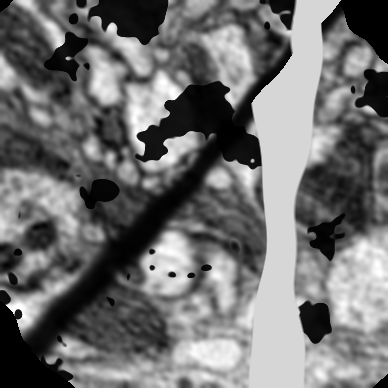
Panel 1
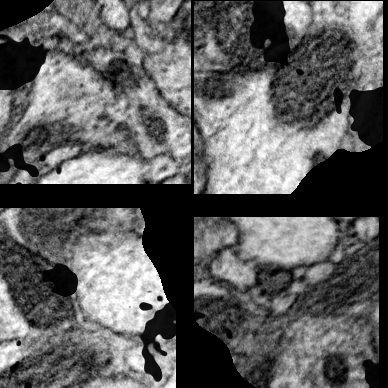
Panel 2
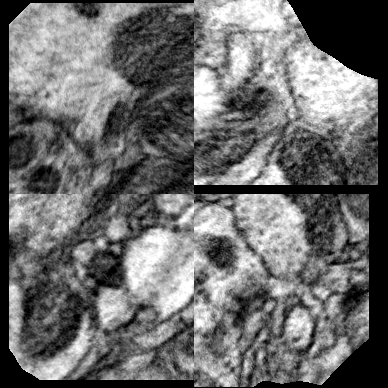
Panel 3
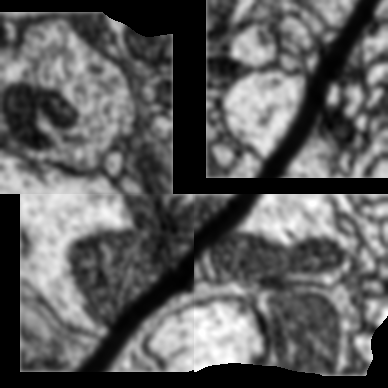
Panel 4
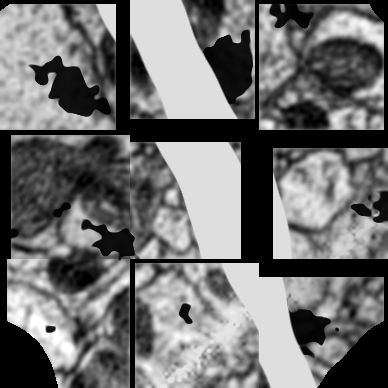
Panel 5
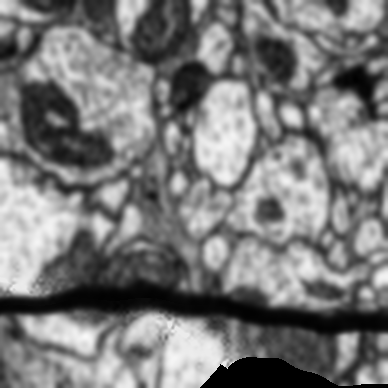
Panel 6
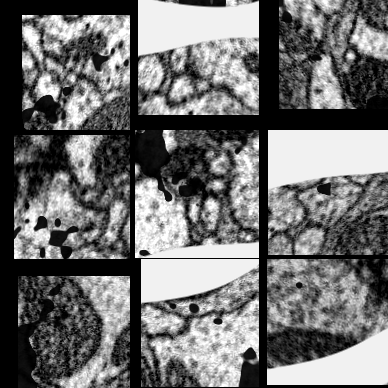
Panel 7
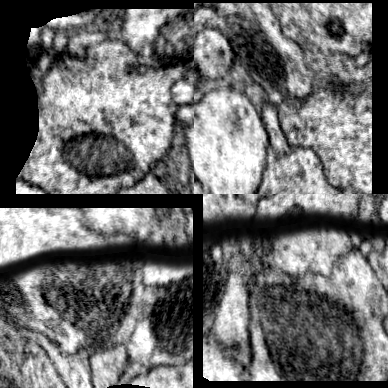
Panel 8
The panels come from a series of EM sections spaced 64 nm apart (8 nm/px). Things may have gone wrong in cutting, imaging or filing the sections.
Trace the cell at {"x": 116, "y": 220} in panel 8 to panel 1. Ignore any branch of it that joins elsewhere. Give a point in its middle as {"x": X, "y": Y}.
{"x": 93, "y": 233}

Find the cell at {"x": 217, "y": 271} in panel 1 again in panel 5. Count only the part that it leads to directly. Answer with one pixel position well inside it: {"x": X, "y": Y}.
{"x": 23, "y": 260}

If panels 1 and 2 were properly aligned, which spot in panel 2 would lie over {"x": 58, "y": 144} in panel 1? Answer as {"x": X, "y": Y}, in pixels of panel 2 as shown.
{"x": 265, "y": 337}

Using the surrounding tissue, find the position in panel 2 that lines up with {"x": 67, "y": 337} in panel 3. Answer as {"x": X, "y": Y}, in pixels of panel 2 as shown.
{"x": 201, "y": 301}

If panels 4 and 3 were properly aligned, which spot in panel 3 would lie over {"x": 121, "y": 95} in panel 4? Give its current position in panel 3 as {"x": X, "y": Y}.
{"x": 68, "y": 229}

